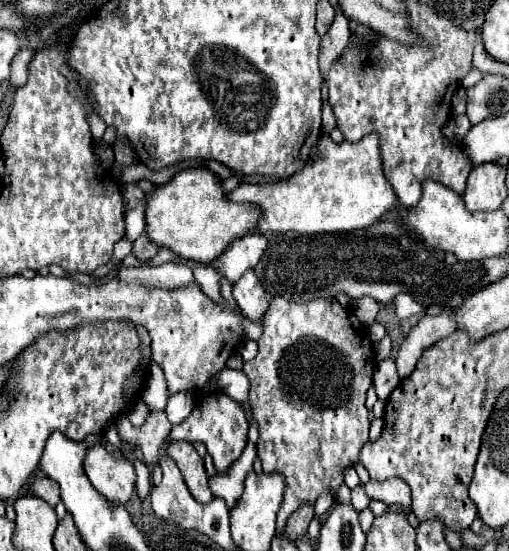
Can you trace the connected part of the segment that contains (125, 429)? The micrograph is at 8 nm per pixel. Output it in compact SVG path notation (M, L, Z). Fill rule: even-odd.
M150 412L142 428L134 428L126 416L118 418L118 434L122 440L132 442L140 448L144 462L154 466L160 458L160 448L166 442L172 424L166 412Z

